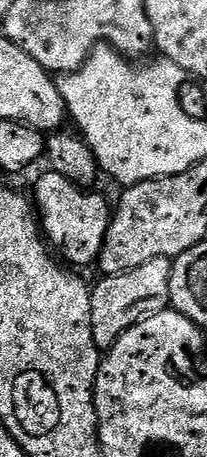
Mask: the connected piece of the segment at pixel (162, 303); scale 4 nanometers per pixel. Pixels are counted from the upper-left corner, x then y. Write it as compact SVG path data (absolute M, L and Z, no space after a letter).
M161 257L160 259L148 259L144 267L136 267L127 273L120 275L105 276L101 278L98 285L91 288L90 298L92 299L92 335L100 351L111 349L115 345L116 339L131 329L138 321L149 317L154 313L161 313L170 305L172 261L171 258Z

